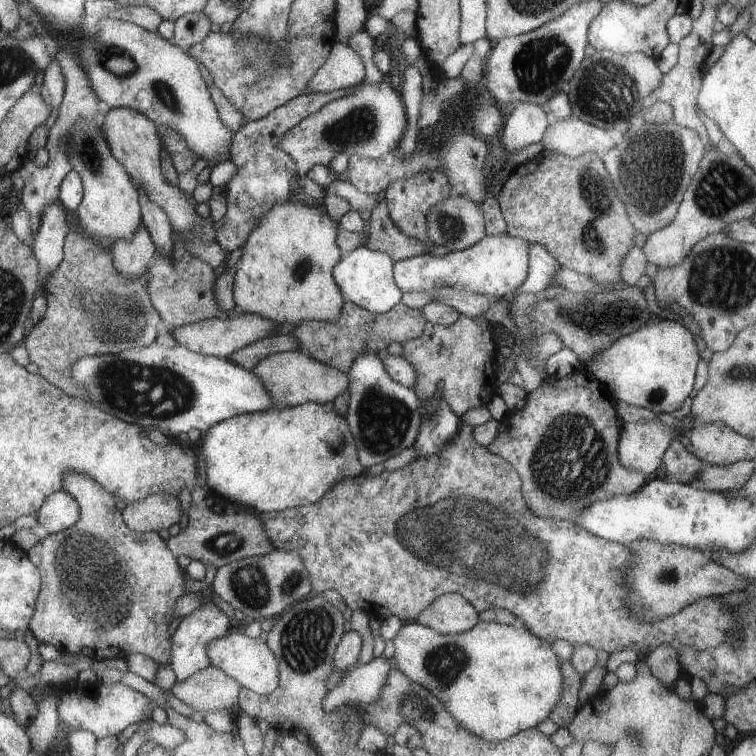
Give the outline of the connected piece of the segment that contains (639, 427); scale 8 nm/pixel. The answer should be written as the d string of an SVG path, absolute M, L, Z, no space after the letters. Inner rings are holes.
M657 420L625 422L619 430L617 460L627 470L641 472L645 478L655 478L663 452L677 436L677 428L665 426Z

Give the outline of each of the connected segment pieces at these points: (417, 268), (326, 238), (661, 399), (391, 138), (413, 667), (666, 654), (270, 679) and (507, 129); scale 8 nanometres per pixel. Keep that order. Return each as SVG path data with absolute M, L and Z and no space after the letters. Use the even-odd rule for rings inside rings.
M499 234L499 236L483 236L473 246L459 252L449 252L441 258L425 254L395 262L393 282L401 294L427 292L429 296L437 298L439 288L455 288L489 298L503 298L511 292L517 292L521 282L527 278L527 270L529 270L529 242L523 238Z
M293 198L273 204L249 232L245 246L241 246L241 258L233 270L233 304L245 314L271 320L275 326L283 326L287 322L335 322L341 314L341 290L333 280L333 266L337 266L343 256L341 248L337 248L337 230L339 222L325 214L323 204L311 204L307 200L295 202Z
M649 320L643 328L613 340L609 348L587 358L583 368L607 388L615 402L621 400L627 406L639 406L653 414L671 416L671 412L681 408L685 398L695 394L693 380L699 360L697 344L685 326L675 320L659 320L657 324Z
M387 78L379 84L361 82L353 92L331 100L327 106L317 110L315 116L303 118L297 122L297 126L291 126L277 142L277 148L285 150L285 154L297 162L297 172L301 178L305 178L313 166L327 168L329 160L341 152L347 154L347 158L361 156L371 160L377 160L389 152L397 152L405 124L405 110L401 106L399 92L389 84Z
M407 622L397 630L393 646L397 670L403 672L409 682L433 694L465 730L485 742L503 742L519 732L535 728L549 718L561 698L561 660L551 650L551 642L543 644L543 640L533 636L525 626L477 622L471 630L461 634L437 634L425 626Z
M659 644L657 648L649 650L641 658L643 658L645 666L649 668L651 676L657 678L663 684L663 688L671 690L675 680L677 680L677 676L681 674L679 664L677 664L677 652L667 644Z
M229 632L225 638L217 638L217 642L209 642L209 662L213 668L219 668L221 672L225 672L225 676L237 680L241 688L249 690L255 696L273 694L279 686L279 666L271 648L265 642L253 640L245 634Z
M513 102L515 108L507 116L503 128L501 128L501 144L503 148L513 154L525 146L539 144L543 138L547 124L547 116L541 106L537 104L525 104L525 102Z

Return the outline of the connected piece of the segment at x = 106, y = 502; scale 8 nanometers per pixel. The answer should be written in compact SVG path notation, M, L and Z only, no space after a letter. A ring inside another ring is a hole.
M65 472L61 482L63 492L69 492L73 500L81 506L81 520L75 522L69 530L59 534L51 534L49 538L39 540L35 546L27 550L29 562L37 566L41 574L41 596L37 598L37 610L33 610L33 620L29 622L29 630L37 644L49 644L57 648L59 654L77 654L87 656L91 662L121 658L129 654L141 654L155 662L157 666L169 664L169 648L173 648L173 640L169 640L169 622L171 608L177 606L177 598L183 596L183 572L175 556L165 548L165 542L155 532L133 532L121 512L115 508L117 496L107 494L95 480L85 474ZM111 600L119 606L111 614Z

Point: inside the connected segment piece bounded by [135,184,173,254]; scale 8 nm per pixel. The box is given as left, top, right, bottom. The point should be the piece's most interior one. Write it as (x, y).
(156, 222)

